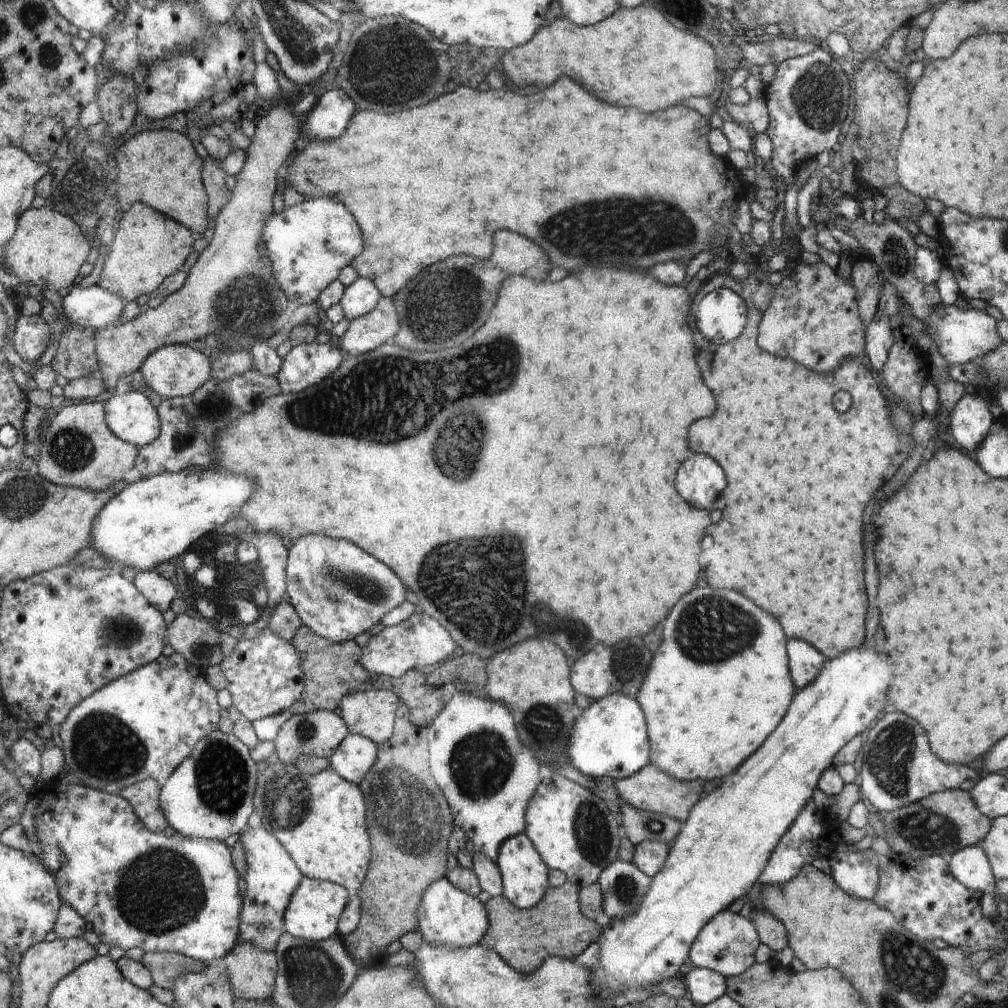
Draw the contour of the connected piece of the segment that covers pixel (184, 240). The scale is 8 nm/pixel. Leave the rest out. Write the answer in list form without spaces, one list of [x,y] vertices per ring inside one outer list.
[[[140,202],[125,211],[98,284],[115,292],[116,296],[127,302],[152,294],[161,288],[169,276],[182,270],[190,254],[195,251],[197,238],[187,225],[166,216],[149,204]]]

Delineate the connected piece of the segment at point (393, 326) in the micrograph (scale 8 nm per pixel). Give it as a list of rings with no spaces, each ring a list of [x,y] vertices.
[[[381,296],[372,312],[350,321],[338,343],[348,355],[362,355],[391,342],[400,327],[395,301],[392,297]]]

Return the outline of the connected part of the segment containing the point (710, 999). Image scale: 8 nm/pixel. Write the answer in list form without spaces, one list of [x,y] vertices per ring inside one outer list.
[[[692,968],[685,974],[683,980],[692,1000],[700,1006],[705,1007],[707,1004],[714,1003],[715,1000],[727,994],[726,978],[707,968]]]

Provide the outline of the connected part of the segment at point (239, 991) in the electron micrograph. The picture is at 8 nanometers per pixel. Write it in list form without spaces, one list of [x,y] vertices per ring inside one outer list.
[[[244,942],[224,960],[236,1000],[270,1001],[277,974],[275,952],[266,952]]]

